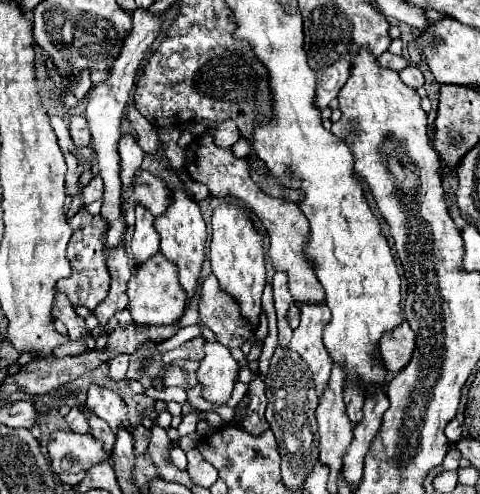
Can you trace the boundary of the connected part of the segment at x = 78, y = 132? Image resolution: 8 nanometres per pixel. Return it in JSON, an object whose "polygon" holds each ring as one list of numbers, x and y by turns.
{"polygon":[[75,115,71,117,71,125,69,125,69,133,75,145,89,145,91,143,91,133,87,129,87,119,85,115]]}

